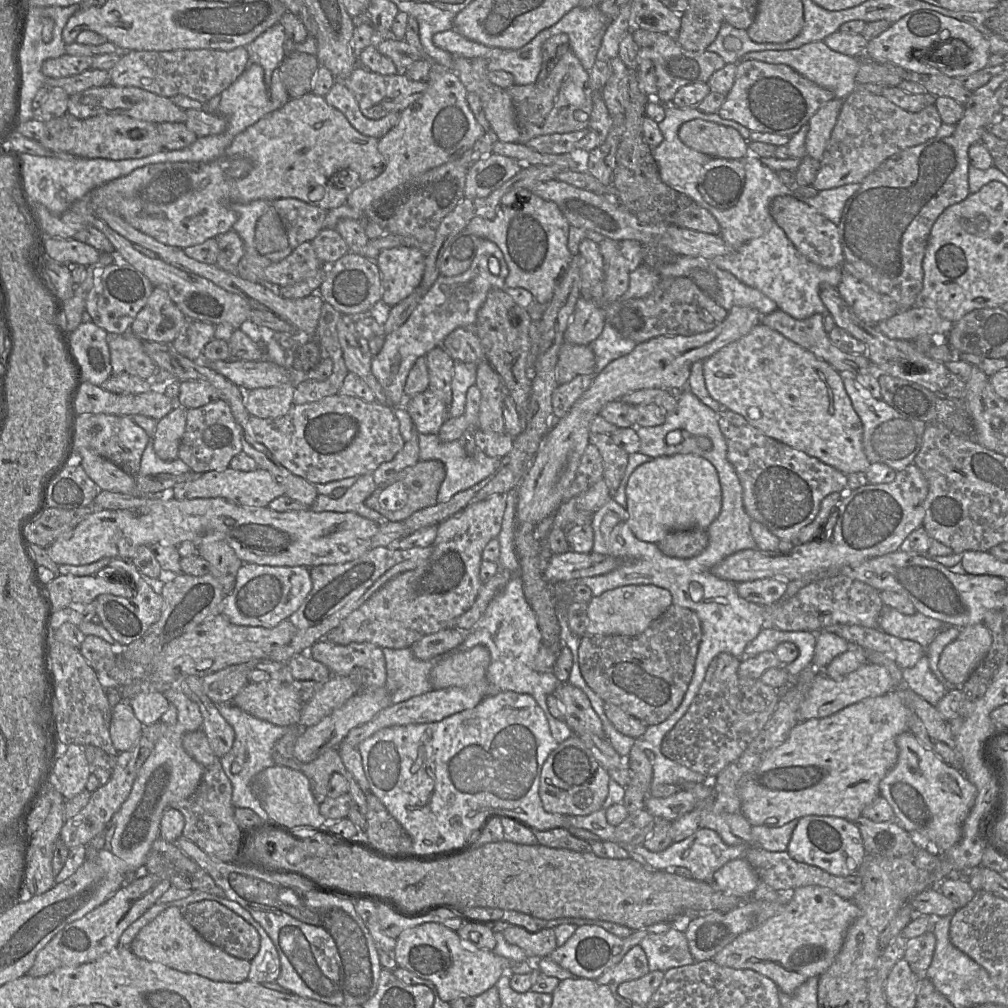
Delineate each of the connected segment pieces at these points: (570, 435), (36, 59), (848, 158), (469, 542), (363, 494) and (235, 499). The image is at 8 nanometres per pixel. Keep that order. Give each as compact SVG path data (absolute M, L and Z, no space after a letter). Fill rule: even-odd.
M734 307L714 329L692 336L658 336L639 343L627 355L609 363L599 374L593 375L591 386L573 404L570 411L548 431L532 466L516 491L517 524L539 524L553 514L563 502L563 495L575 479L577 469L590 437L590 424L602 408L610 402L641 389L659 388L679 392L687 387L691 366L704 361L728 344L748 334L761 322L761 314L754 308Z
M73 4L66 7L61 6L49 6L39 7L30 6L27 14L26 30L23 46L20 51L20 63L22 68L23 85L21 90L21 102L20 102L20 122L28 121L34 118L34 109L32 108L32 100L35 97L37 91L45 85L46 77L41 71L42 64L45 60L51 58L58 58L65 54L65 44L62 39L62 31L68 22L69 18L79 11L79 4ZM50 17L54 20L54 28L52 32L52 40L50 43L45 43L42 40L42 19Z
M856 88L843 100L836 125L820 160L820 170L811 185L820 192L846 184L861 184L894 154L934 138L941 125L935 105L918 113L907 112L882 95Z
M492 495L470 505L438 525L431 555L415 569L400 573L376 590L359 608L352 611L341 623L323 638L347 645L353 642L370 642L380 648L407 648L426 635L452 628L454 620L474 603L483 584L479 577L482 552L492 539L498 538L506 507L506 496Z
M373 474L362 475L338 499L333 499L328 495L318 494L310 510L314 512L355 512L364 518L381 524L383 521L386 521L383 516L365 505L365 500L374 492L376 486Z
M230 467L222 471L198 474L197 478L174 486L172 497L176 500L195 498L223 498L231 503L246 507L267 507L271 501L284 495L284 488L267 470L257 468L244 472Z

